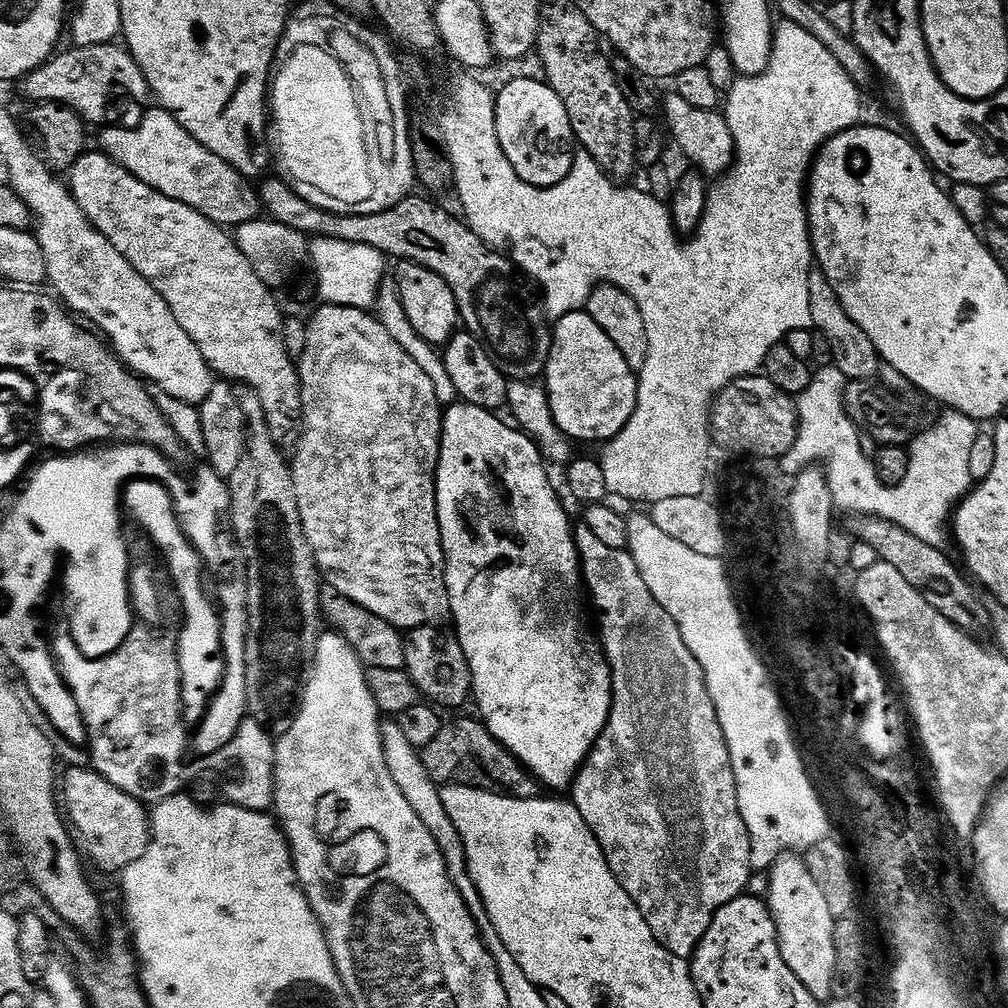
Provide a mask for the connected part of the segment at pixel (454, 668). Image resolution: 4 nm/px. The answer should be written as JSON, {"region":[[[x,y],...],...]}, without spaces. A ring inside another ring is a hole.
{"region":[[[425,626],[411,629],[407,633],[404,641],[403,669],[425,701],[441,709],[460,708],[467,700],[469,703],[472,696],[470,666],[466,662],[466,654],[459,638],[451,631],[443,632],[442,629],[440,626]]]}

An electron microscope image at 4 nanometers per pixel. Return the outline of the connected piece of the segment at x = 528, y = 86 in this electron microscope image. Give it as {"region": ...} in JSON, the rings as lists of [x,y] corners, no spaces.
{"region":[[[543,79],[537,80],[512,80],[505,86],[501,92],[495,93],[496,98],[496,126],[498,128],[498,142],[502,146],[502,150],[506,154],[506,158],[510,158],[510,166],[514,166],[514,170],[518,174],[518,178],[522,178],[526,182],[530,182],[536,188],[555,188],[558,182],[562,182],[570,174],[572,163],[578,151],[576,135],[570,126],[570,114],[566,114],[566,106],[562,106],[562,98],[558,98],[558,94],[554,94],[554,90]]]}

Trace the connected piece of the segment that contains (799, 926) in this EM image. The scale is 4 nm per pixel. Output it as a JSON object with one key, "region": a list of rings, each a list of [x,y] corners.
{"region":[[[789,854],[773,864],[768,878],[766,903],[776,923],[782,958],[816,1000],[827,1002],[833,998],[836,977],[834,930],[837,917],[830,914],[830,905],[822,889],[814,882],[814,874],[810,874],[807,863],[799,855]]]}

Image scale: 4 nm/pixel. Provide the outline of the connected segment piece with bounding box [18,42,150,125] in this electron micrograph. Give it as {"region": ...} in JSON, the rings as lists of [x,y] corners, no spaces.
{"region":[[[119,43],[85,48],[69,47],[69,52],[57,51],[41,68],[36,68],[19,81],[18,87],[26,99],[37,104],[65,104],[73,108],[89,125],[103,125],[108,116],[108,91],[121,88],[132,100],[149,99],[148,83],[130,55],[127,47]]]}

